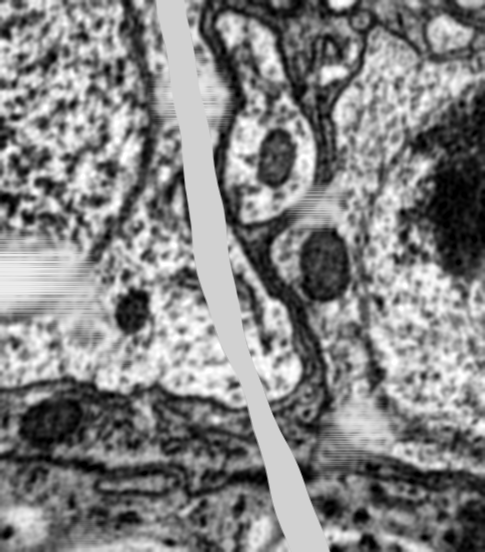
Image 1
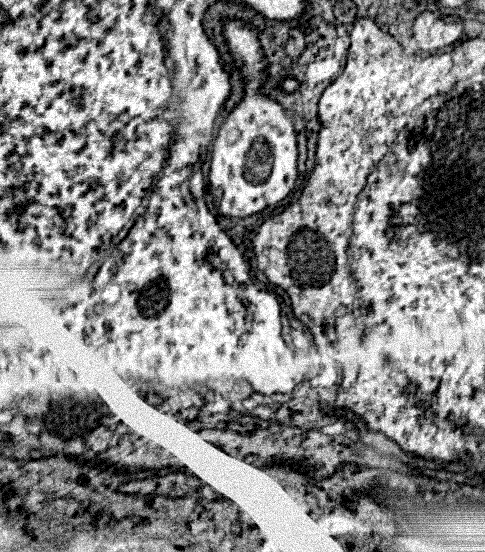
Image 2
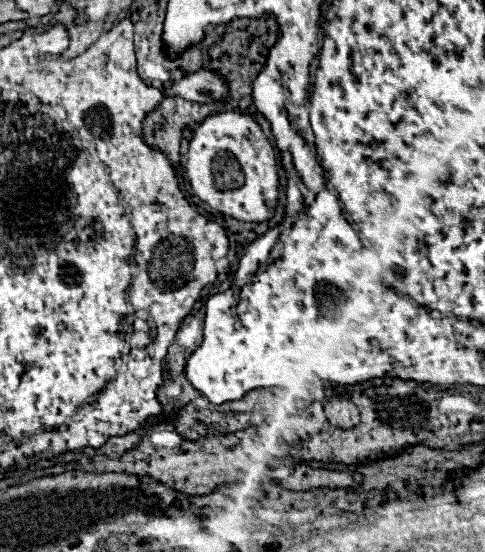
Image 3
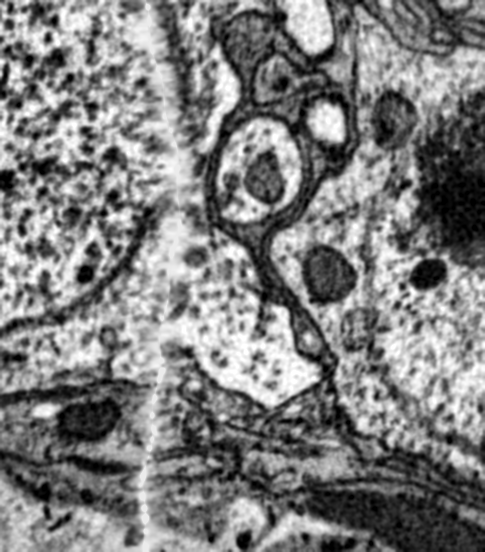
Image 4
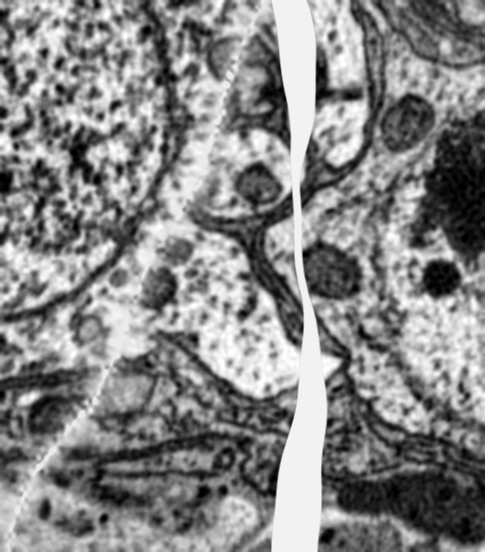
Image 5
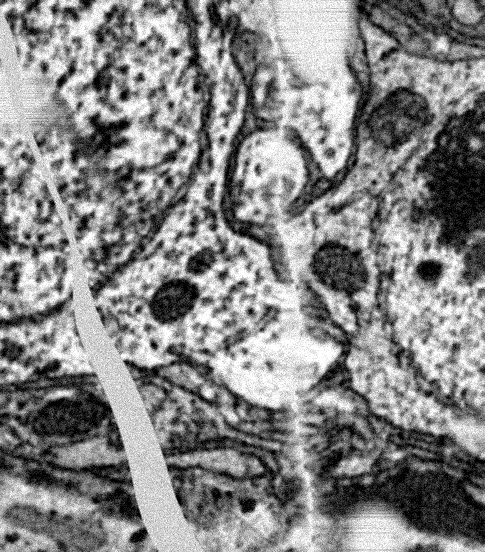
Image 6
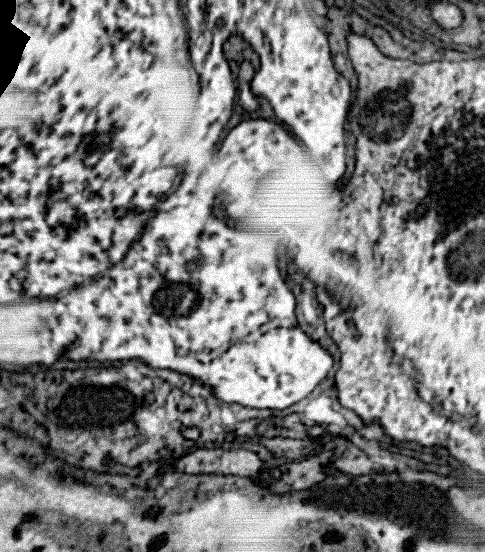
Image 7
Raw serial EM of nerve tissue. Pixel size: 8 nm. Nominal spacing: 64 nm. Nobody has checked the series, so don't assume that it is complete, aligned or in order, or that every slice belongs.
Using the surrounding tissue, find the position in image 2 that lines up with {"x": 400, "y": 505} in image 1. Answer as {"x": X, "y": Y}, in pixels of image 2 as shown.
{"x": 400, "y": 503}

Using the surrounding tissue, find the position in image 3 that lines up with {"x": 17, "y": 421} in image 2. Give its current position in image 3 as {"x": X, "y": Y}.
{"x": 461, "y": 413}

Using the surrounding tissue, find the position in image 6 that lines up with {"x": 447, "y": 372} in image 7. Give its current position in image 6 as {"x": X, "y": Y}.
{"x": 454, "y": 358}

